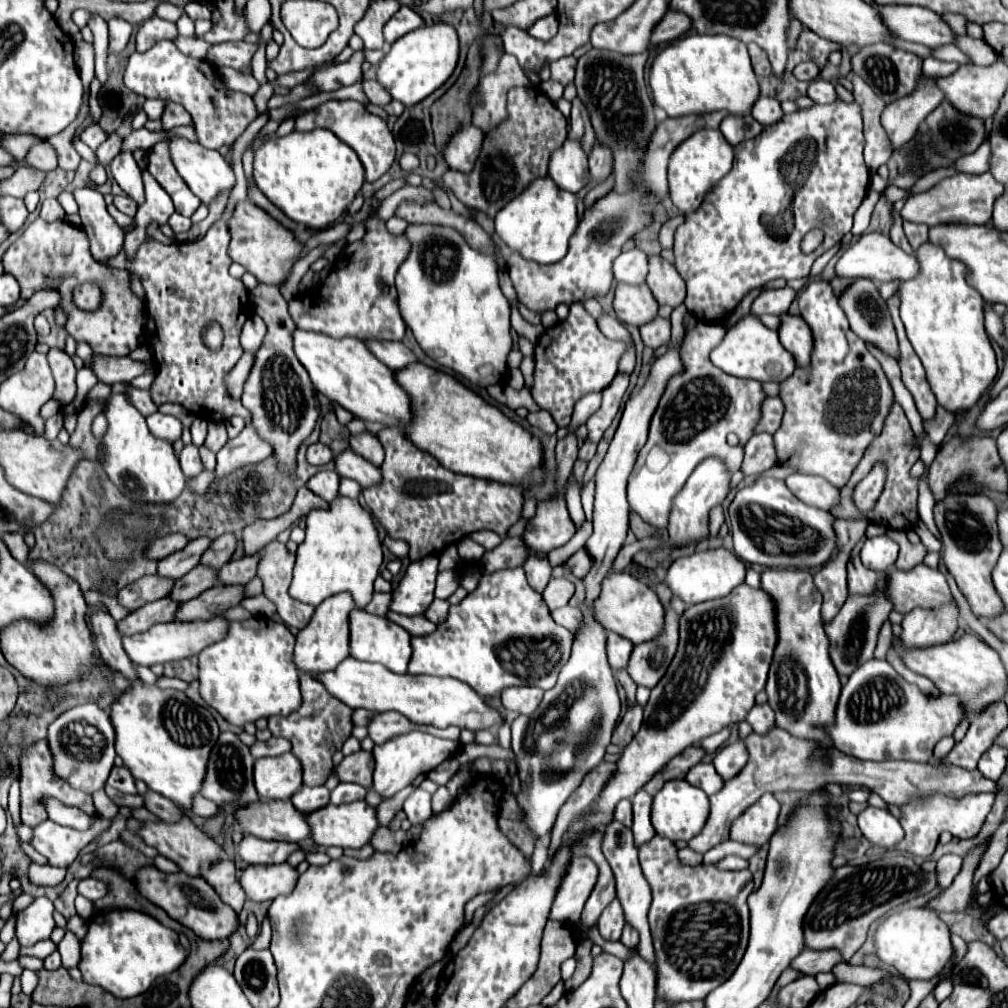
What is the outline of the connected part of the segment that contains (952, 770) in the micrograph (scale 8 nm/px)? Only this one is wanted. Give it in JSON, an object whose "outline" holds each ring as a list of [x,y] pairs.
{"outline":[[[783,729],[771,731],[767,739],[759,739],[759,735],[751,733],[745,739],[749,747],[749,761],[743,767],[743,771],[729,779],[725,787],[711,795],[711,813],[703,827],[703,831],[693,837],[687,845],[689,849],[697,853],[707,853],[711,847],[723,843],[729,839],[729,827],[731,821],[737,819],[745,807],[751,807],[763,793],[779,793],[779,791],[813,791],[827,783],[839,783],[839,785],[853,785],[853,787],[867,787],[875,791],[883,801],[891,805],[903,805],[911,799],[911,795],[929,795],[935,791],[943,791],[953,797],[961,797],[967,793],[983,793],[991,791],[997,793],[997,783],[991,783],[989,779],[983,779],[979,771],[963,771],[959,767],[935,767],[931,763],[913,763],[913,761],[863,761],[851,755],[839,753],[835,747],[827,749],[827,759],[813,759],[813,753],[821,747],[815,739],[799,739]]]}

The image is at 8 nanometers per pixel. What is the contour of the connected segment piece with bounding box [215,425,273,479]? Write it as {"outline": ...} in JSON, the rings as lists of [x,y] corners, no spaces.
{"outline":[[[245,425],[241,435],[235,439],[229,439],[225,447],[217,453],[217,479],[231,473],[235,467],[247,465],[247,463],[259,463],[267,455],[271,455],[271,443],[261,439],[257,429],[253,425]]]}

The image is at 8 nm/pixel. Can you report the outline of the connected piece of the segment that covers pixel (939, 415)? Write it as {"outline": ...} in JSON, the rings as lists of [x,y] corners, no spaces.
{"outline":[[[937,405],[935,417],[933,419],[923,419],[923,431],[933,445],[939,445],[943,441],[943,437],[947,435],[949,427],[953,425],[953,421],[955,421],[955,415],[951,411],[947,411],[945,407]]]}

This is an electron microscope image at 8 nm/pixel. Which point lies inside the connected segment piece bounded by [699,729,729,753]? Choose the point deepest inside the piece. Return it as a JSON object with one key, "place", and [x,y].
{"place":[713,742]}

